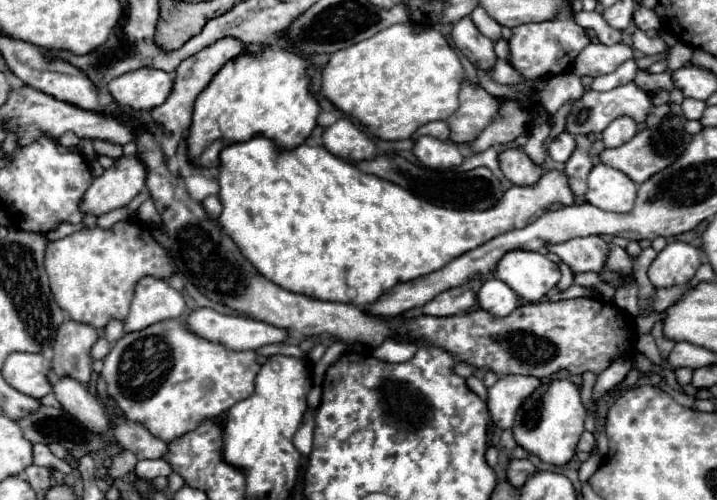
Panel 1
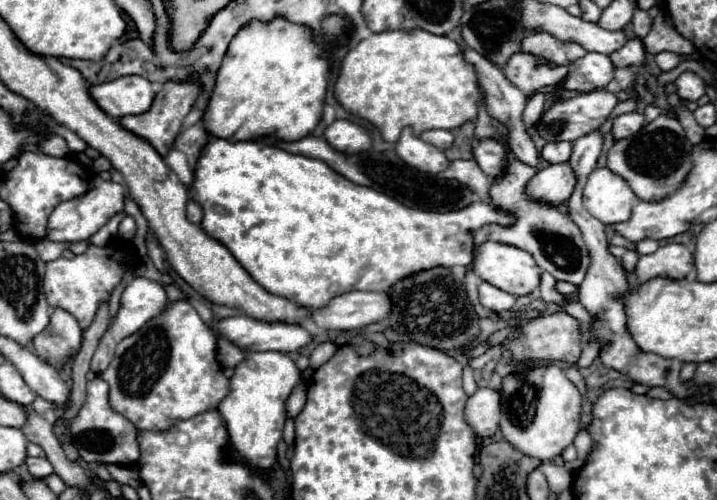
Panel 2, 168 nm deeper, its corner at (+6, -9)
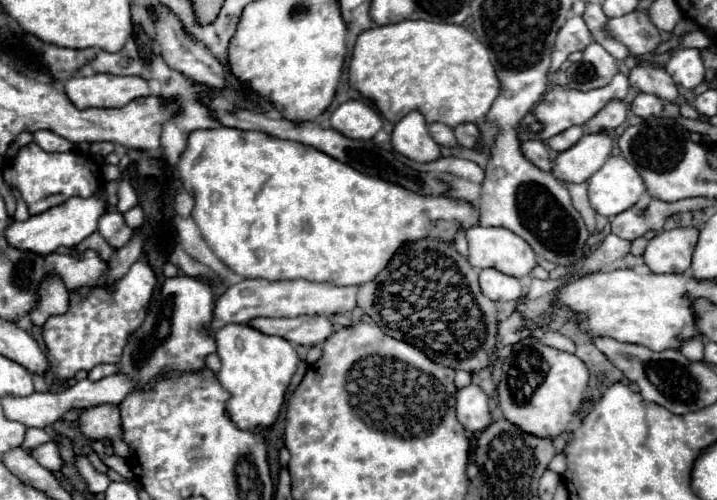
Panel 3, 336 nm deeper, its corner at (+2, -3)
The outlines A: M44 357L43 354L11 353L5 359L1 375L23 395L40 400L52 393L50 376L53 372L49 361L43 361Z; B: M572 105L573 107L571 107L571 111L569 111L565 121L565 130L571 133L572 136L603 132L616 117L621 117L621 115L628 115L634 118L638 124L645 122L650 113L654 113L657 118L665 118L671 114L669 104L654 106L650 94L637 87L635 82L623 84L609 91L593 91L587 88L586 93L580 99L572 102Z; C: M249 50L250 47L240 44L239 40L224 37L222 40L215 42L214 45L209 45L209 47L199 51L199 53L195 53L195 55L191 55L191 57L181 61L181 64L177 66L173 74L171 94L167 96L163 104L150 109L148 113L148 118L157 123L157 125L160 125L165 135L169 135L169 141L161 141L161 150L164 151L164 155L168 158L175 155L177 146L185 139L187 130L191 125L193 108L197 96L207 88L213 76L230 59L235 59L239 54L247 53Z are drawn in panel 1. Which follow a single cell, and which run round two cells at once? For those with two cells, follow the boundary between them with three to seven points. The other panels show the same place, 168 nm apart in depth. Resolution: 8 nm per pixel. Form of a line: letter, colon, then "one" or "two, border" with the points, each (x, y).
A: one
B: one
C: one

